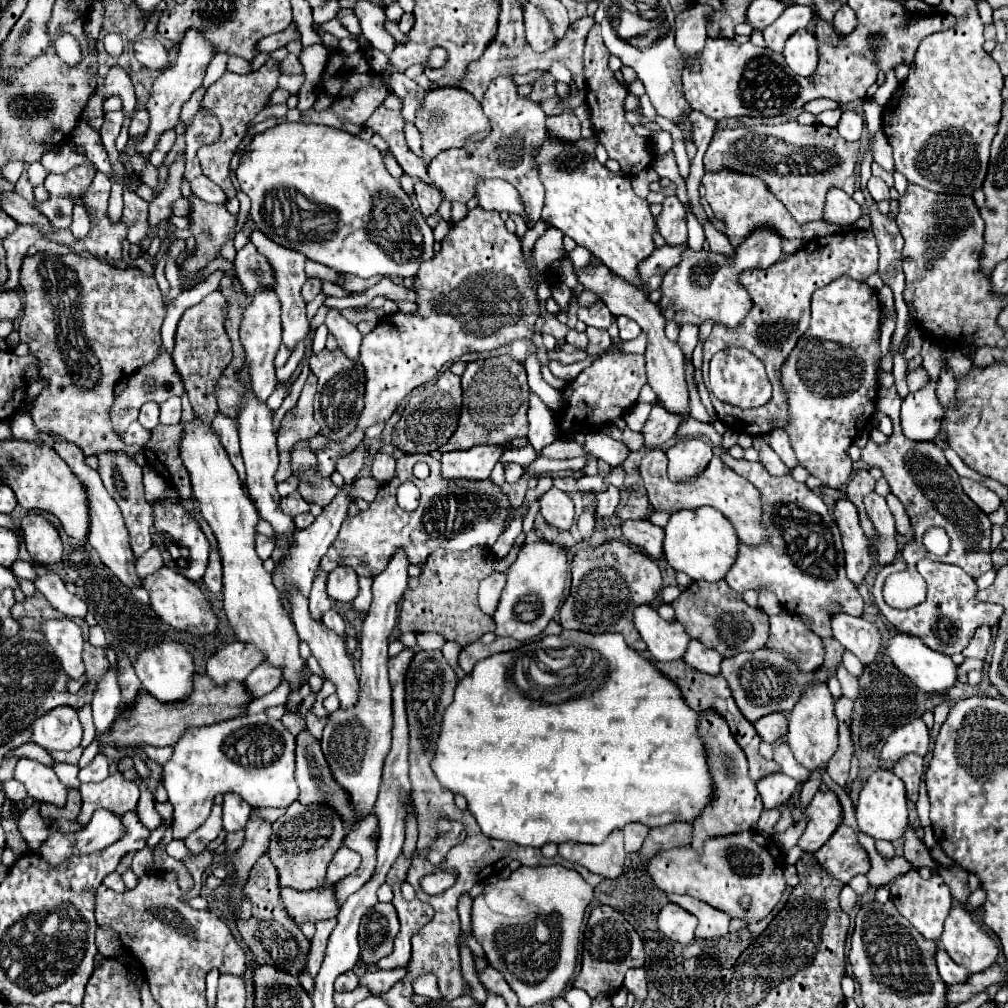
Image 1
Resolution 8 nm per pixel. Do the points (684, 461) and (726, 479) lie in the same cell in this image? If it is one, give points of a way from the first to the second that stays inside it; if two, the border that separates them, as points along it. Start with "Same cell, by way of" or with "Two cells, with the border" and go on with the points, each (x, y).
Two cells, with the border (666, 452), (668, 478), (675, 483), (682, 483), (683, 481), (694, 481), (708, 467), (708, 464), (712, 461), (713, 456)

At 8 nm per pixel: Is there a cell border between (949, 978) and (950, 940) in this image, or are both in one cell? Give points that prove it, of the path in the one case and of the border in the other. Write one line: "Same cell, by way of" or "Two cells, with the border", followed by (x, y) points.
Two cells, with the border (939, 947), (946, 950), (948, 956), (956, 964), (963, 966), (971, 974)

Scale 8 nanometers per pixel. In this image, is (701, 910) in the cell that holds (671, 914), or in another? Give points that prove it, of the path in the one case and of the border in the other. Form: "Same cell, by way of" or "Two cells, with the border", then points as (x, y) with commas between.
Two cells, with the border (666, 902), (681, 906), (686, 912), (690, 912), (690, 914), (693, 914), (698, 919), (695, 939)

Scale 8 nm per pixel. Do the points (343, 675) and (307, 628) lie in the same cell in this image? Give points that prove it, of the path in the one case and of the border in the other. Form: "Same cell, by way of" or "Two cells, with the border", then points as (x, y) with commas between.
Same cell, by way of (320, 647)

